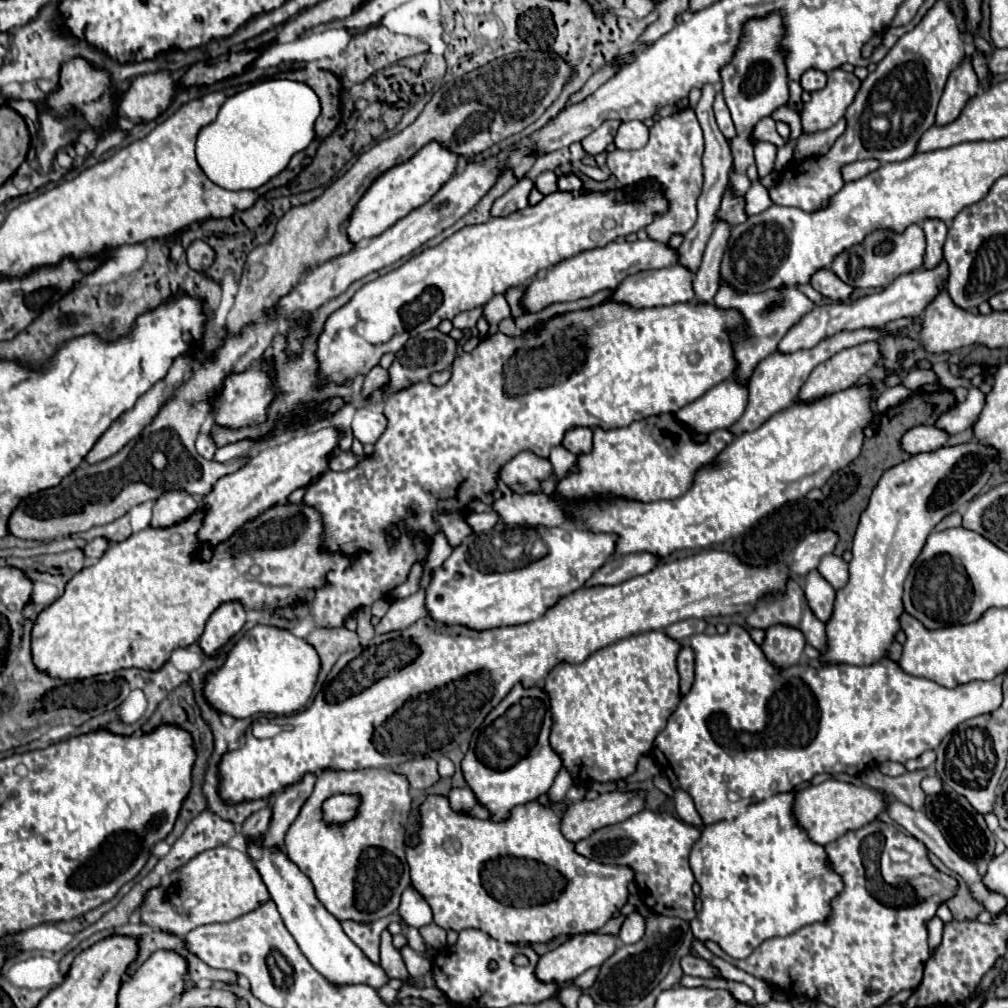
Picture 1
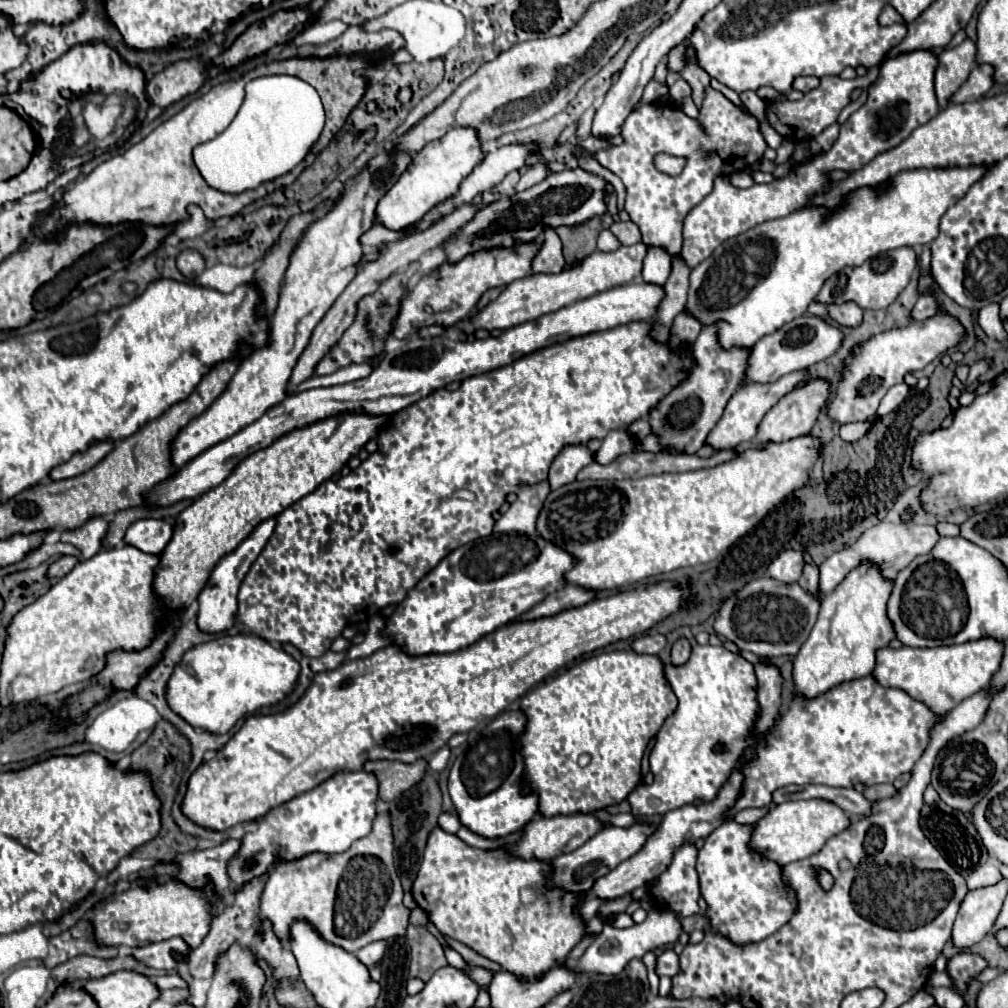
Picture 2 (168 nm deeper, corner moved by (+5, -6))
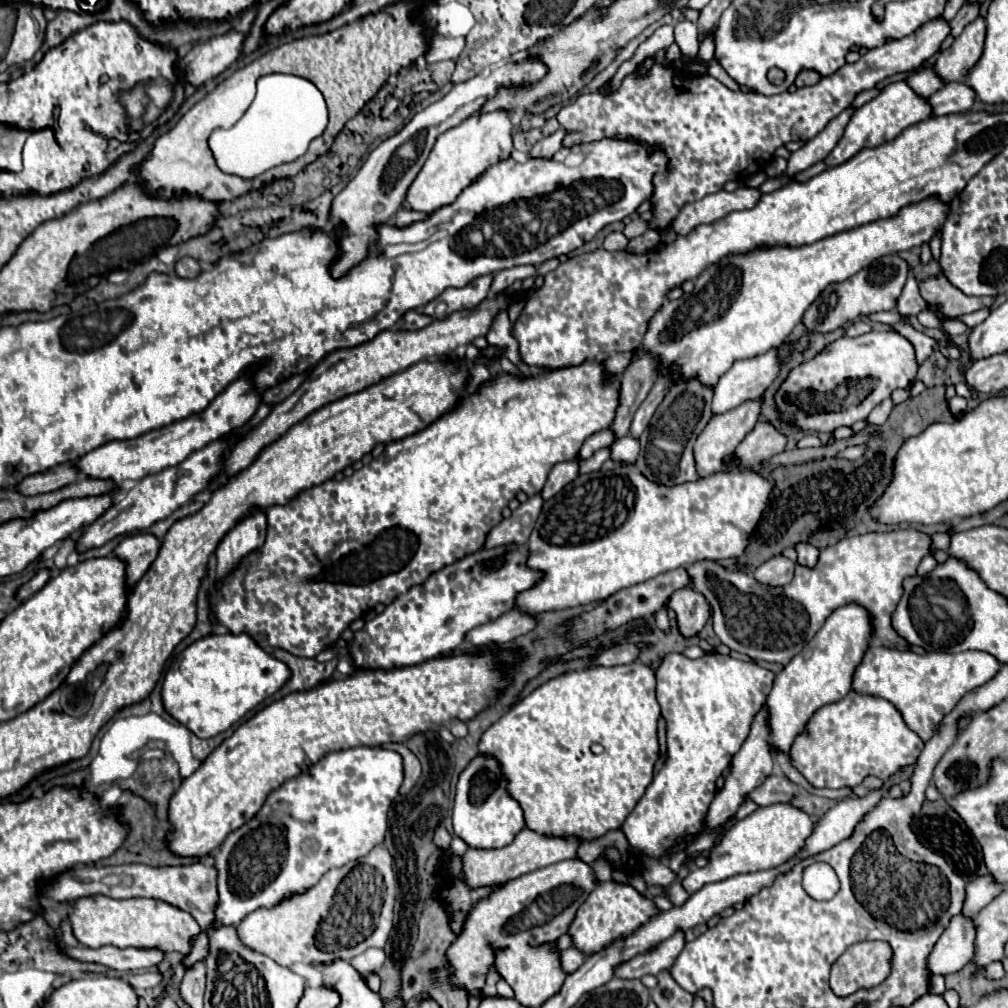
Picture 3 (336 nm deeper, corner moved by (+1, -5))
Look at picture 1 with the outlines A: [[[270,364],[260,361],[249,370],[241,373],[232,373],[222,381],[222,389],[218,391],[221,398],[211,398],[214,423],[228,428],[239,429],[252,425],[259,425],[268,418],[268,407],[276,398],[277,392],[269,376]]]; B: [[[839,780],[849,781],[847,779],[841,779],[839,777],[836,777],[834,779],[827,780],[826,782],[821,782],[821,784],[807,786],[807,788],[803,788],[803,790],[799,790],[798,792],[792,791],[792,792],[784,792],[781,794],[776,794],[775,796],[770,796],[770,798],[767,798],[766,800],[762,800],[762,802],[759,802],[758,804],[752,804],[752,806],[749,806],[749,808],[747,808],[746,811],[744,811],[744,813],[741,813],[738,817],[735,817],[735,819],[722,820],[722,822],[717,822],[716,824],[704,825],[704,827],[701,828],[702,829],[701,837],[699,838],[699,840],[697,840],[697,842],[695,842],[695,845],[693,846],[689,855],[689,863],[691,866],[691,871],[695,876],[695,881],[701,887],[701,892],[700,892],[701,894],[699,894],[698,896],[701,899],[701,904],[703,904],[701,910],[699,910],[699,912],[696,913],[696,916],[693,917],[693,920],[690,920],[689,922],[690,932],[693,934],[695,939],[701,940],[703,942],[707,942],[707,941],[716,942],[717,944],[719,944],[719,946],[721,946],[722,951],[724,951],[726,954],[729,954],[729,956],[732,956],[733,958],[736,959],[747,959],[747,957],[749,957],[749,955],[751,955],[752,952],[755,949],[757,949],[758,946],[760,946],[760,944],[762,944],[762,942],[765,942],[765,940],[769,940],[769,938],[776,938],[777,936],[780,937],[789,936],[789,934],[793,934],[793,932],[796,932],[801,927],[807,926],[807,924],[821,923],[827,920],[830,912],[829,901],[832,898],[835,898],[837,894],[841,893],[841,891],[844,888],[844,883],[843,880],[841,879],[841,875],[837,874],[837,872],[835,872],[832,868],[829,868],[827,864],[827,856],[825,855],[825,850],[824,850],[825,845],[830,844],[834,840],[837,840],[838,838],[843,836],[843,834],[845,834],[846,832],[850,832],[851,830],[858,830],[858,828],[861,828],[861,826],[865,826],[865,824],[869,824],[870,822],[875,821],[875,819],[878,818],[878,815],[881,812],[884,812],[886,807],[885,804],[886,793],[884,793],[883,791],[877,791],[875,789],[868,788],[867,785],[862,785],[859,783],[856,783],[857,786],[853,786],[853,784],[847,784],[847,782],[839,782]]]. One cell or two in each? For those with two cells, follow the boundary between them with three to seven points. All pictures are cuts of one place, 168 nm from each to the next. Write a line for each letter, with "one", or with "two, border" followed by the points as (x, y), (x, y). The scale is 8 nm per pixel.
A: one
B: two, border (794, 792), (791, 802), (794, 823), (802, 828), (810, 839), (823, 847)

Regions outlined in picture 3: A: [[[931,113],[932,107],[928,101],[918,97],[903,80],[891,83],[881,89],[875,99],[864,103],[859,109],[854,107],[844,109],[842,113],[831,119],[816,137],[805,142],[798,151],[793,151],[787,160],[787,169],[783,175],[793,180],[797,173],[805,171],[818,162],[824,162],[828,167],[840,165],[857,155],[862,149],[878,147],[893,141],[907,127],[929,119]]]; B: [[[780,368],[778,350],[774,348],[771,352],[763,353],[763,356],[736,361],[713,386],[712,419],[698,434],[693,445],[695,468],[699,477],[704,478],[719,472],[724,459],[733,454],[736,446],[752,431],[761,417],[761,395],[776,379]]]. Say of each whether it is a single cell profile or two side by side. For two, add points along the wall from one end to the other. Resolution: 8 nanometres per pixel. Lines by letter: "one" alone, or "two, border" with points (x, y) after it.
A: two, border (857, 110), (845, 124), (840, 138), (823, 158), (824, 161)
B: two, border (760, 399), (757, 397), (746, 400), (725, 412), (713, 416)

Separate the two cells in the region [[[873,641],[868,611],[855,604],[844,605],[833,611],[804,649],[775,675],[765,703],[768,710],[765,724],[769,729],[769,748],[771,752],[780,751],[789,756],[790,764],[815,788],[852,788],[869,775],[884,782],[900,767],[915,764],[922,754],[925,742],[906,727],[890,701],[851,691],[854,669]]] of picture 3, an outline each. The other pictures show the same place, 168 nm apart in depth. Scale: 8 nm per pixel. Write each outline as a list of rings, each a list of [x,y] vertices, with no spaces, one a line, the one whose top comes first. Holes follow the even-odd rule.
[[[851,604],[833,611],[804,649],[775,675],[765,703],[768,710],[765,724],[768,724],[771,752],[780,751],[789,756],[794,740],[806,730],[806,724],[814,712],[848,696],[854,669],[873,641],[870,616],[866,609]]]
[[[850,691],[844,699],[814,712],[813,717],[806,724],[806,730],[799,733],[794,740],[789,753],[789,762],[813,787],[836,790],[859,785],[869,775],[878,777],[884,782],[900,767],[915,764],[922,754],[923,746],[925,742],[906,727],[900,713],[897,713],[896,707],[890,701]]]

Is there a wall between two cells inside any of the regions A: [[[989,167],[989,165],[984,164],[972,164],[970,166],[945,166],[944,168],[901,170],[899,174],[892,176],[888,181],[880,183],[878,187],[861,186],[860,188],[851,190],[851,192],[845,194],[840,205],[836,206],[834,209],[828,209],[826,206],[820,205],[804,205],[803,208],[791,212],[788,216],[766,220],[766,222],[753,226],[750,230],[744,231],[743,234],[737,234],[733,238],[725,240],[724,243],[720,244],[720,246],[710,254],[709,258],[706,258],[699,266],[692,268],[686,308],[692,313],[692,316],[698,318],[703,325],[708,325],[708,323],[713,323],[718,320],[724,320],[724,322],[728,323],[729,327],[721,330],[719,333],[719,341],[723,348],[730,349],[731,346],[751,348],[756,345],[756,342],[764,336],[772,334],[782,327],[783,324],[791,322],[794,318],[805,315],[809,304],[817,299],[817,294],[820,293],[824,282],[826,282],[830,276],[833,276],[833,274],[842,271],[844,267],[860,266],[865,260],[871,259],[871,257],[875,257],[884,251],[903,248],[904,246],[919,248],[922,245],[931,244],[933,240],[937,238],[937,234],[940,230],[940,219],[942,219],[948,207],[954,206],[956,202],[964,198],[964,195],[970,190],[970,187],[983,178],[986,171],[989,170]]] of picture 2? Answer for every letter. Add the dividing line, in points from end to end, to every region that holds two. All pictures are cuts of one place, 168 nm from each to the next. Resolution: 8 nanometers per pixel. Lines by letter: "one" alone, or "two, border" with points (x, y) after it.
A: one

